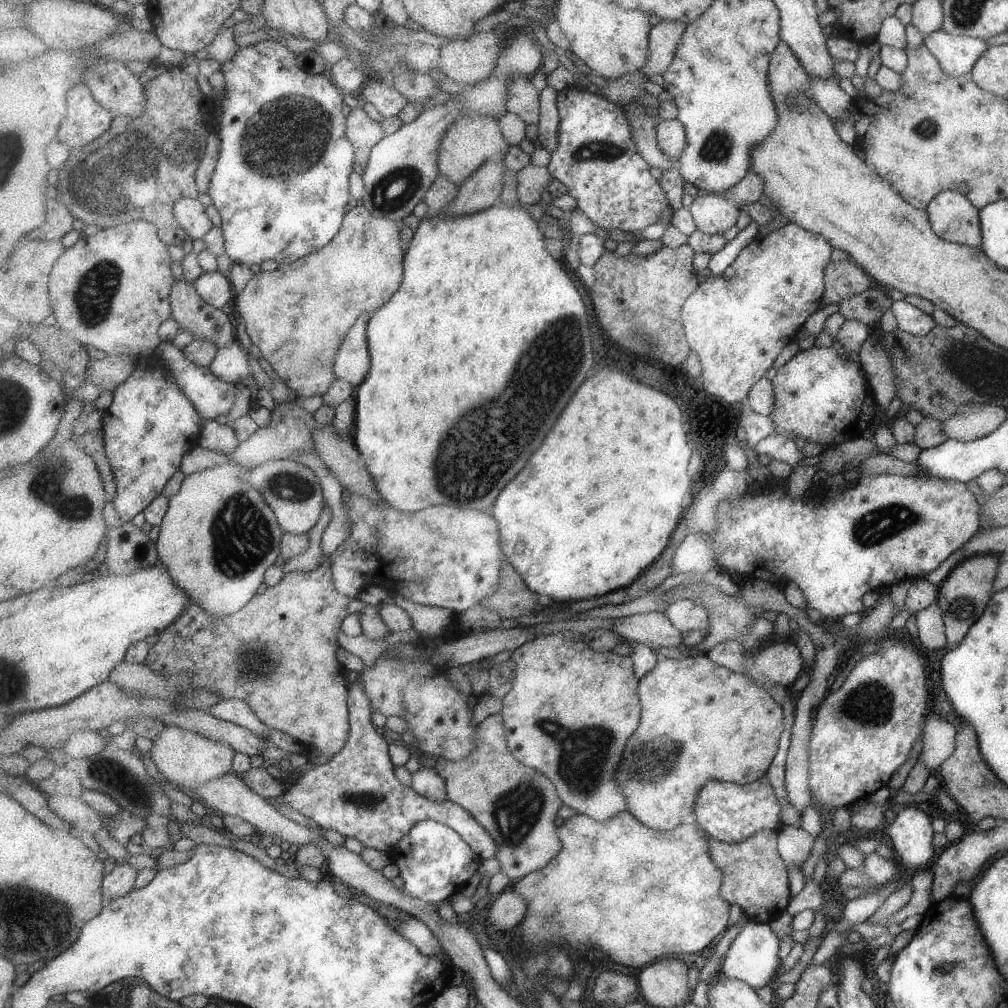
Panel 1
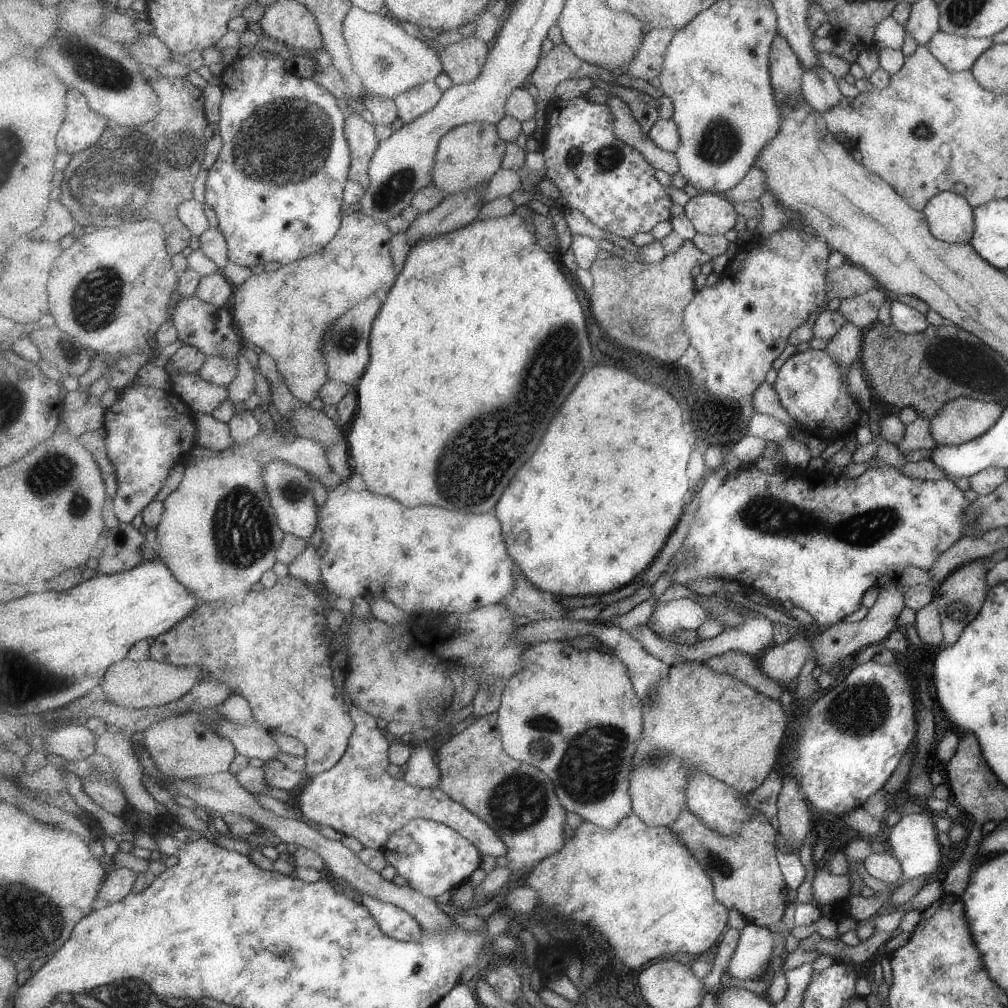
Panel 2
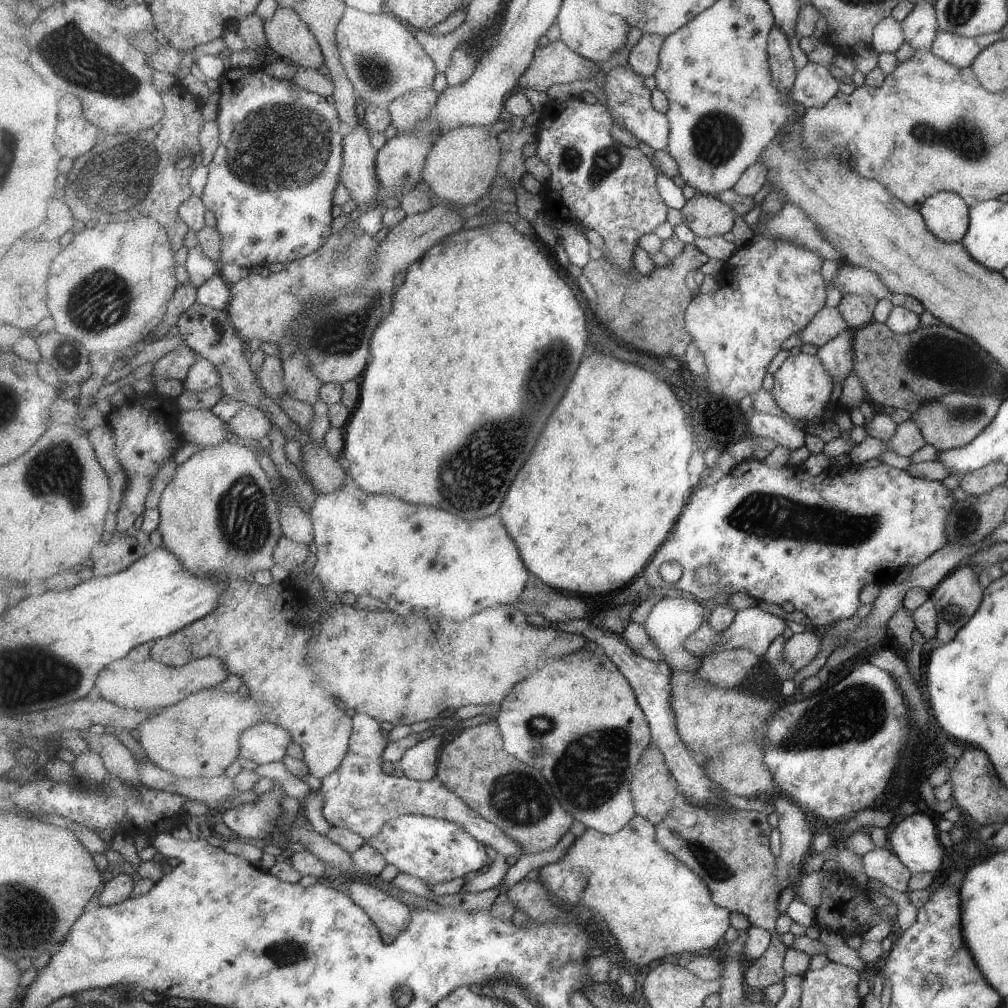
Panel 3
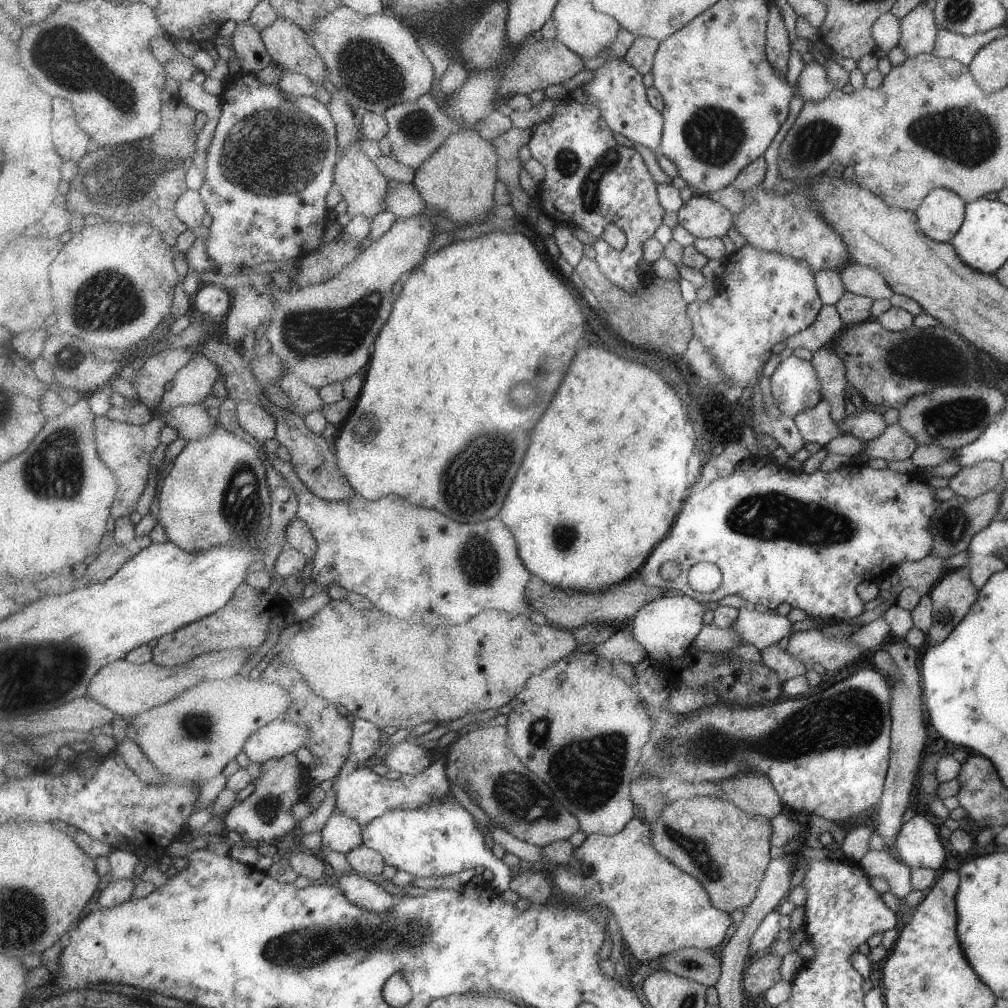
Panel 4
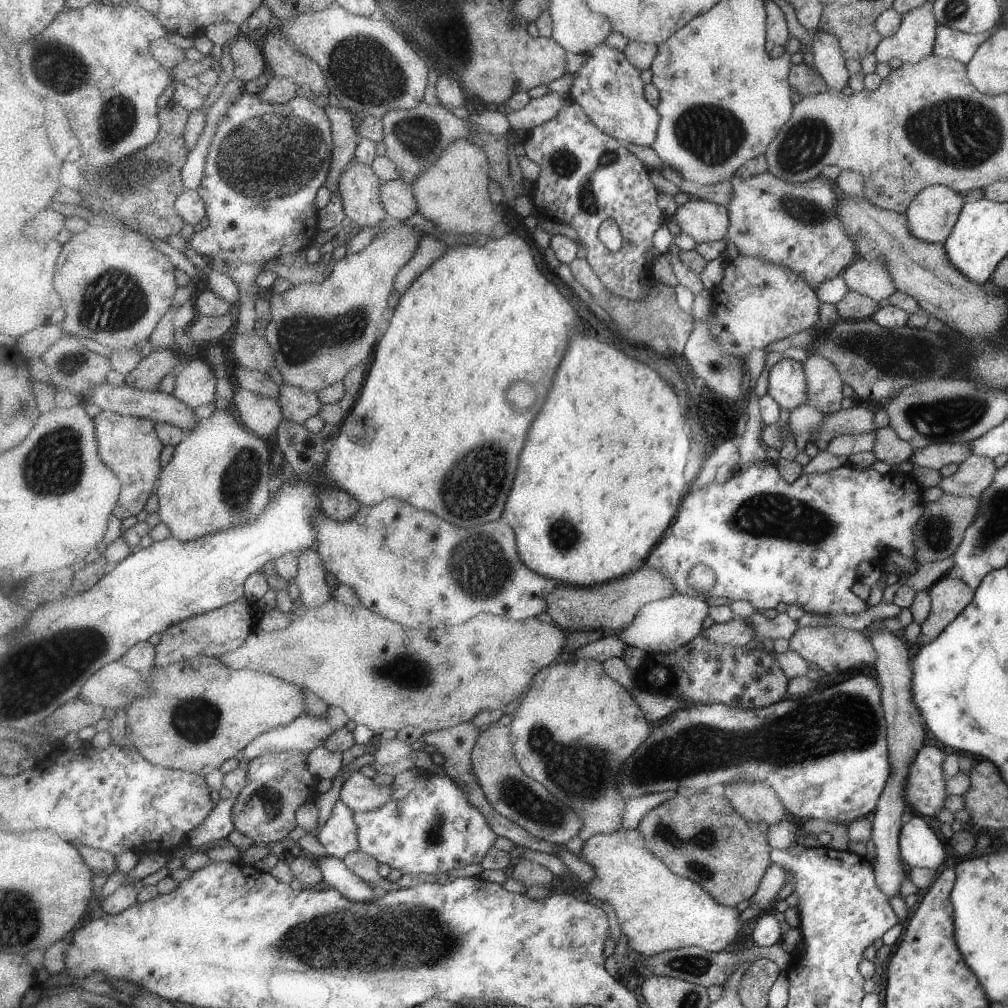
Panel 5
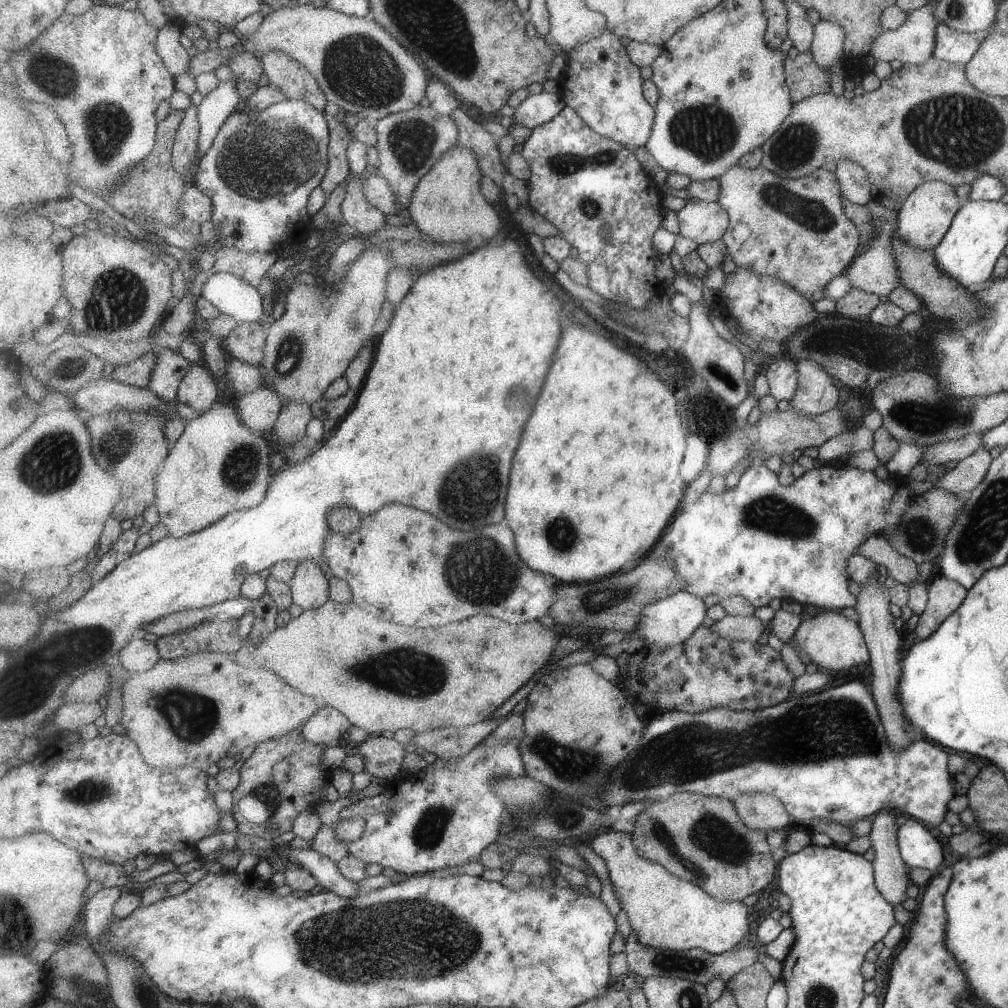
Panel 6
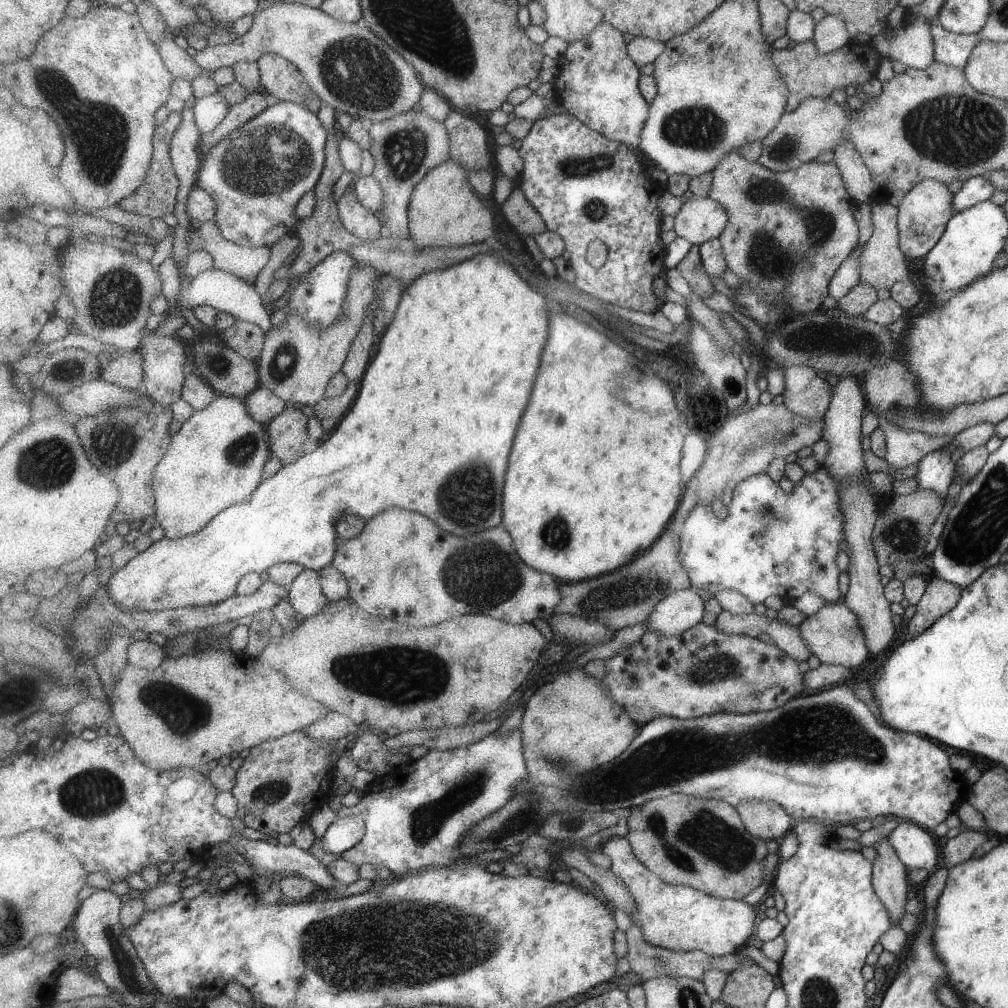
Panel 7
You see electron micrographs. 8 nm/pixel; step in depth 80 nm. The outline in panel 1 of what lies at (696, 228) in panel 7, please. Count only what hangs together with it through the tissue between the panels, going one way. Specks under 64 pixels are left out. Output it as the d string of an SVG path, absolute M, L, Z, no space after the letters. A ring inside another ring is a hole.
M701 193L689 206L703 232L717 234L736 226L741 209L723 194Z

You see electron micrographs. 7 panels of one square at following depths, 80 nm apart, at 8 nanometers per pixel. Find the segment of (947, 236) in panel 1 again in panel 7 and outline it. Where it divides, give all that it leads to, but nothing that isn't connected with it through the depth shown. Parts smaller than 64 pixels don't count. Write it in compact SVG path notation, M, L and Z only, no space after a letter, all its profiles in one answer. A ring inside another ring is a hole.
M923 179L898 204L896 229L901 252L907 260L920 261L938 242L946 230L952 213L952 192L946 184L933 179Z

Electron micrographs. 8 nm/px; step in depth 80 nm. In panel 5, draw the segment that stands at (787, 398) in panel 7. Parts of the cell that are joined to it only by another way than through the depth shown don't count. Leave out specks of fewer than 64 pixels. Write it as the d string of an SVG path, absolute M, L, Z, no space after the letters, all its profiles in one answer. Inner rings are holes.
M815 353L803 362L808 384L808 400L804 404L818 406L825 415L840 408L843 381L833 363Z

